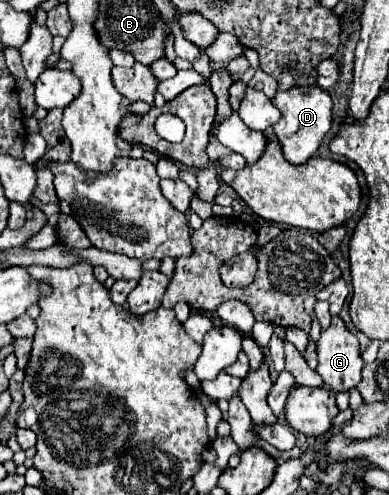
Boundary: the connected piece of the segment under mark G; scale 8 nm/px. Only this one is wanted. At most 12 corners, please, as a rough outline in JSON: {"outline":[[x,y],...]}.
{"outline":[[340,317],[318,341],[324,387],[344,393],[362,379],[358,339]]}

